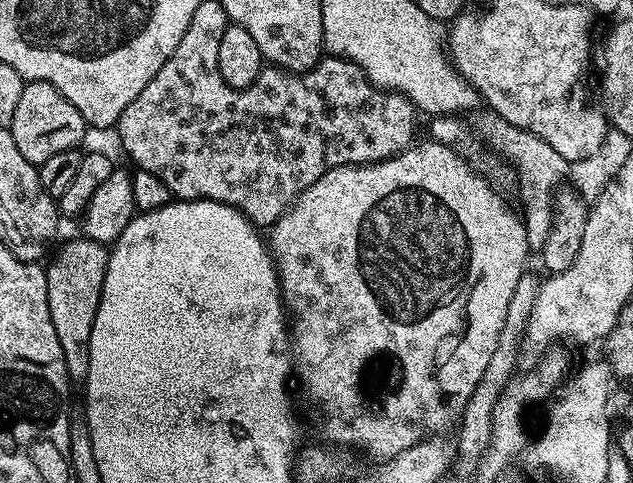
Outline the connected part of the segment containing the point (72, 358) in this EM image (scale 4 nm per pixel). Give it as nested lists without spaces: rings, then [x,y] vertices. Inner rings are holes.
[[[84,237],[67,242],[55,261],[46,266],[46,291],[49,296],[50,318],[56,328],[57,339],[65,354],[67,374],[74,382],[86,380],[91,356],[88,354],[92,339],[93,319],[96,318],[101,291],[104,289],[105,271],[108,270],[110,252],[106,246]]]

